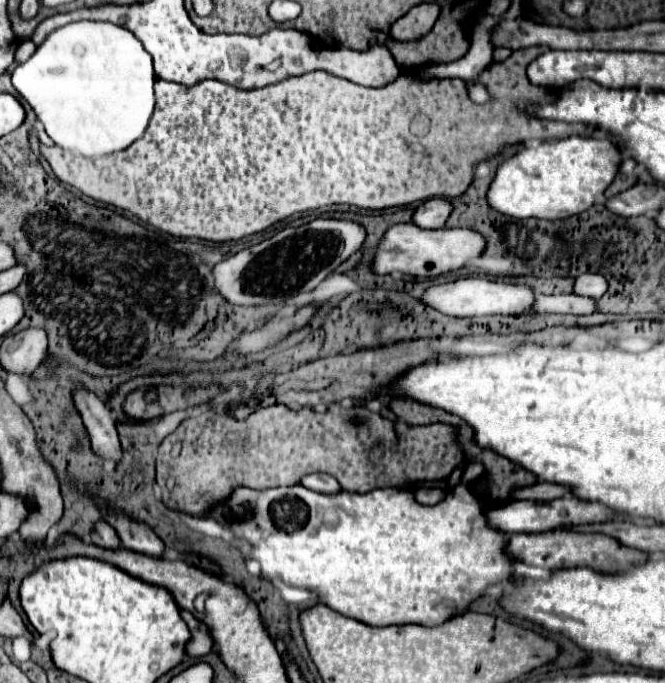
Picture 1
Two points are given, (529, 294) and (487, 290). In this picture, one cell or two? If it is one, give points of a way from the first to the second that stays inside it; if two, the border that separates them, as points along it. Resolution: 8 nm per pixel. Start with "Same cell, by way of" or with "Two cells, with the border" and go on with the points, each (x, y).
Same cell, by way of (508, 294)

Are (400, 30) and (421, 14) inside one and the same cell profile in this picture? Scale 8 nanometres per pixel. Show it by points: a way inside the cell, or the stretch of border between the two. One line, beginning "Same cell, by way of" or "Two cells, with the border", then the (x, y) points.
Same cell, by way of (411, 16)

